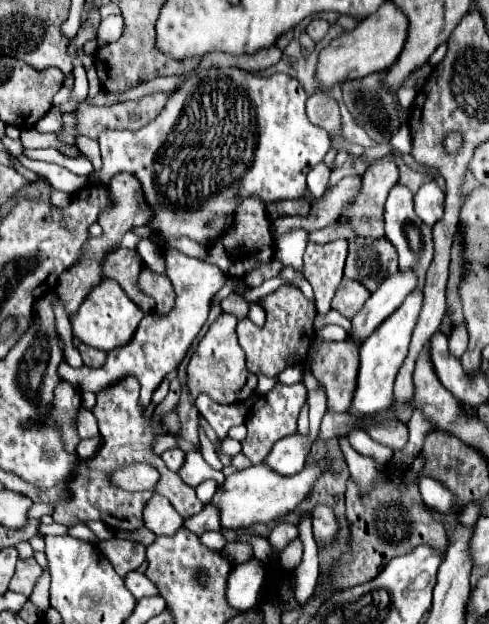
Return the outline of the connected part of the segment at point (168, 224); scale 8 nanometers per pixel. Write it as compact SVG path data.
M211 69L211 71L203 71L201 75L189 79L175 95L169 97L165 109L161 111L161 115L145 125L143 129L139 131L105 131L99 137L99 145L101 145L101 153L103 153L103 167L95 173L91 173L89 181L93 183L99 183L103 187L109 185L109 181L113 179L113 175L121 173L121 171L129 171L133 173L141 187L143 187L143 195L147 199L147 205L151 209L151 221L149 221L149 227L155 231L153 235L157 237L189 237L201 245L211 245L215 243L215 239L221 235L221 231L213 229L211 225L215 223L215 219L219 217L229 217L229 215L235 215L235 209L237 205L245 199L245 197L257 197L259 201L263 203L273 203L273 201L283 201L283 199L301 199L305 195L305 189L307 189L307 183L305 183L305 177L307 173L323 163L323 157L327 155L329 151L329 133L323 129L323 127L317 127L309 121L307 113L305 113L305 101L307 101L307 93L303 91L303 87L299 85L299 81L291 75L283 75L283 73L275 73L273 77L257 77L257 75L251 75L251 73L245 73L245 71L237 71L237 69Z

